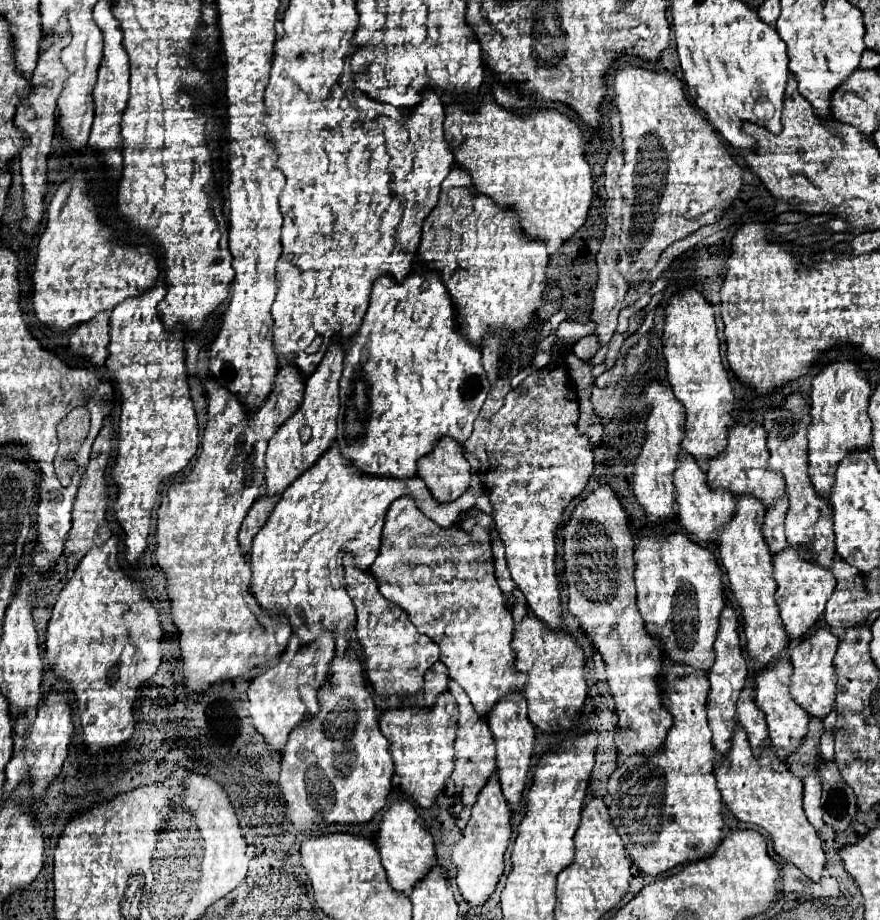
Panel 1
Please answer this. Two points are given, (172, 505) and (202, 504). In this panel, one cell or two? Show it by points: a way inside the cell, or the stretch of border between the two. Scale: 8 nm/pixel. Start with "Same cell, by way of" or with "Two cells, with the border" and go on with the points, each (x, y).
Same cell, by way of (186, 501)

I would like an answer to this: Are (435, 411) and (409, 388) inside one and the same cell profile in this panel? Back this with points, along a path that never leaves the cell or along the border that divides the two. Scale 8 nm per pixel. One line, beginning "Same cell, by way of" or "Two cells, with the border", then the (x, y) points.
Same cell, by way of (423, 403)

